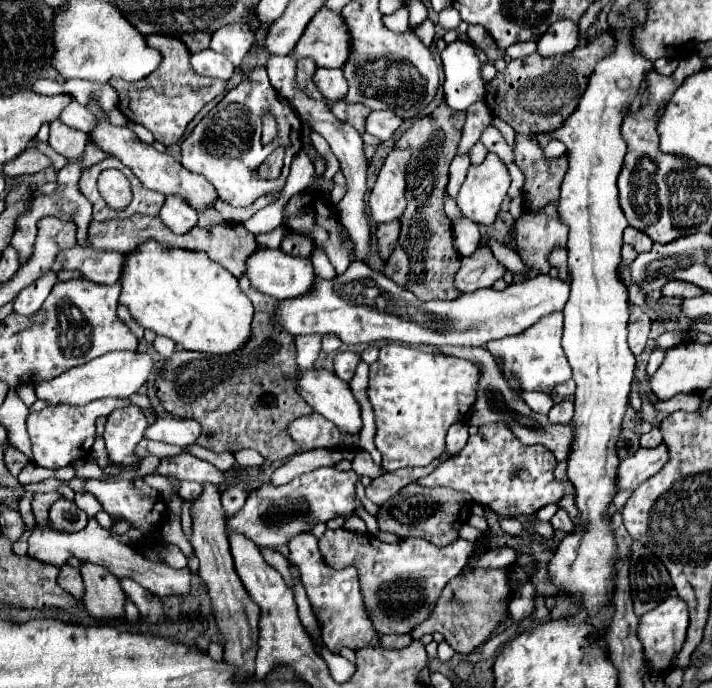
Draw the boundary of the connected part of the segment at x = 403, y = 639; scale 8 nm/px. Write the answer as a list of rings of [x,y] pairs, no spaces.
[[[406,634],[406,636],[380,636],[382,640],[382,648],[388,648],[388,650],[398,650],[398,648],[404,648],[412,642],[412,638]]]

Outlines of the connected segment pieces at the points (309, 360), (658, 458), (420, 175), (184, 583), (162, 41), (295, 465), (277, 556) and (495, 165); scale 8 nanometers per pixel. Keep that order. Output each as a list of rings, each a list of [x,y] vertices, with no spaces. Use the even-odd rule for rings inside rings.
[[[320,334],[296,336],[296,350],[298,350],[298,366],[300,370],[314,370],[314,364],[320,354]]]
[[[664,444],[652,450],[640,448],[634,456],[624,458],[620,462],[618,476],[616,476],[616,488],[636,490],[644,480],[654,476],[666,462],[668,462],[668,448]]]
[[[442,102],[432,116],[416,120],[396,142],[398,148],[412,152],[406,172],[408,206],[400,218],[400,238],[386,262],[384,274],[398,286],[412,290],[420,300],[454,300],[460,296],[454,288],[460,256],[452,246],[450,220],[444,214],[444,188],[448,184],[448,166],[456,154],[464,120],[464,112],[456,112]]]
[[[96,518],[88,520],[88,526],[80,532],[58,532],[52,528],[52,522],[48,522],[46,526],[36,524],[36,528],[32,530],[30,538],[28,538],[28,556],[40,560],[40,562],[48,562],[48,564],[64,564],[70,556],[76,556],[80,560],[92,560],[94,564],[104,564],[104,568],[108,568],[114,576],[124,578],[130,576],[132,580],[136,580],[140,586],[144,586],[146,590],[158,594],[158,596],[168,596],[168,594],[186,594],[188,592],[188,568],[176,570],[170,568],[168,564],[160,564],[154,560],[144,558],[140,552],[132,550],[130,546],[120,544],[118,540],[114,540],[110,536],[108,530],[104,530]]]
[[[152,34],[152,36],[146,36],[146,42],[152,48],[158,48],[164,56],[164,62],[158,66],[158,70],[154,70],[150,76],[138,82],[124,82],[114,78],[110,80],[110,86],[118,92],[120,112],[130,122],[138,122],[144,128],[148,128],[158,142],[162,142],[164,146],[170,146],[184,136],[186,126],[202,110],[206,102],[222,95],[224,82],[217,78],[196,76],[196,72],[192,72],[192,66],[190,66],[190,50],[182,40],[176,40],[172,36]]]
[[[310,450],[310,452],[300,452],[300,454],[294,454],[284,466],[276,468],[274,474],[270,476],[270,482],[274,486],[282,486],[282,484],[288,484],[290,480],[294,480],[296,476],[312,472],[316,468],[336,466],[340,460],[342,460],[342,452],[340,450]]]
[[[260,548],[260,552],[262,552],[264,560],[266,560],[268,564],[272,564],[272,566],[282,574],[282,578],[286,580],[286,584],[292,588],[292,576],[290,576],[290,570],[288,570],[288,562],[286,562],[286,558],[284,558],[280,552],[274,552],[274,550],[270,550],[270,548]]]
[[[490,152],[480,166],[470,166],[468,178],[456,196],[456,204],[472,222],[490,226],[500,212],[500,204],[508,188],[510,174],[506,164]]]

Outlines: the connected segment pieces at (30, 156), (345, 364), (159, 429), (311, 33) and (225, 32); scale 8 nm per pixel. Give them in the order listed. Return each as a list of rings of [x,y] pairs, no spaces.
[[[30,146],[28,152],[22,152],[18,158],[4,164],[4,174],[10,176],[10,178],[18,178],[18,176],[24,176],[24,174],[44,172],[50,166],[52,166],[52,160],[48,156],[44,156],[40,150]]]
[[[340,352],[334,360],[334,368],[336,368],[336,376],[342,378],[344,382],[350,382],[354,372],[356,372],[356,366],[360,362],[360,356],[354,354],[354,352]]]
[[[158,418],[152,426],[144,430],[146,440],[166,442],[176,446],[190,446],[200,436],[200,424],[196,420],[180,420],[180,418]]]
[[[328,8],[316,12],[290,56],[296,60],[312,58],[322,68],[344,68],[348,60],[348,26],[342,14],[328,12]]]
[[[230,24],[212,34],[210,48],[230,58],[232,64],[240,66],[242,58],[252,48],[252,42],[254,42],[254,32],[248,28],[248,24]]]

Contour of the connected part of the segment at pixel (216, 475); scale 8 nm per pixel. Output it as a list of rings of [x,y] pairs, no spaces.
[[[178,454],[162,459],[158,466],[160,476],[174,476],[178,480],[194,480],[200,484],[216,484],[218,488],[226,484],[224,472],[214,468],[210,462],[204,462],[192,454]]]

